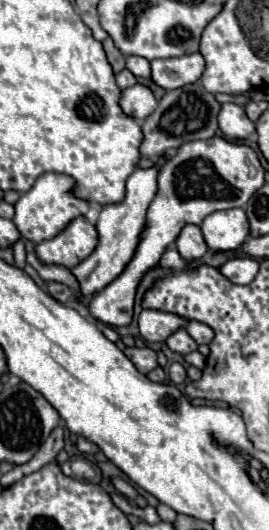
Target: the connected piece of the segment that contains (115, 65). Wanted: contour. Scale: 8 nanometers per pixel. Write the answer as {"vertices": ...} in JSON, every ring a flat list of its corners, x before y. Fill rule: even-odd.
{"vertices":[[111,38,103,40,103,50,107,54,107,60,109,60,111,68,113,68,113,74,119,74,125,68,125,56,115,48,115,44,113,44]]}

